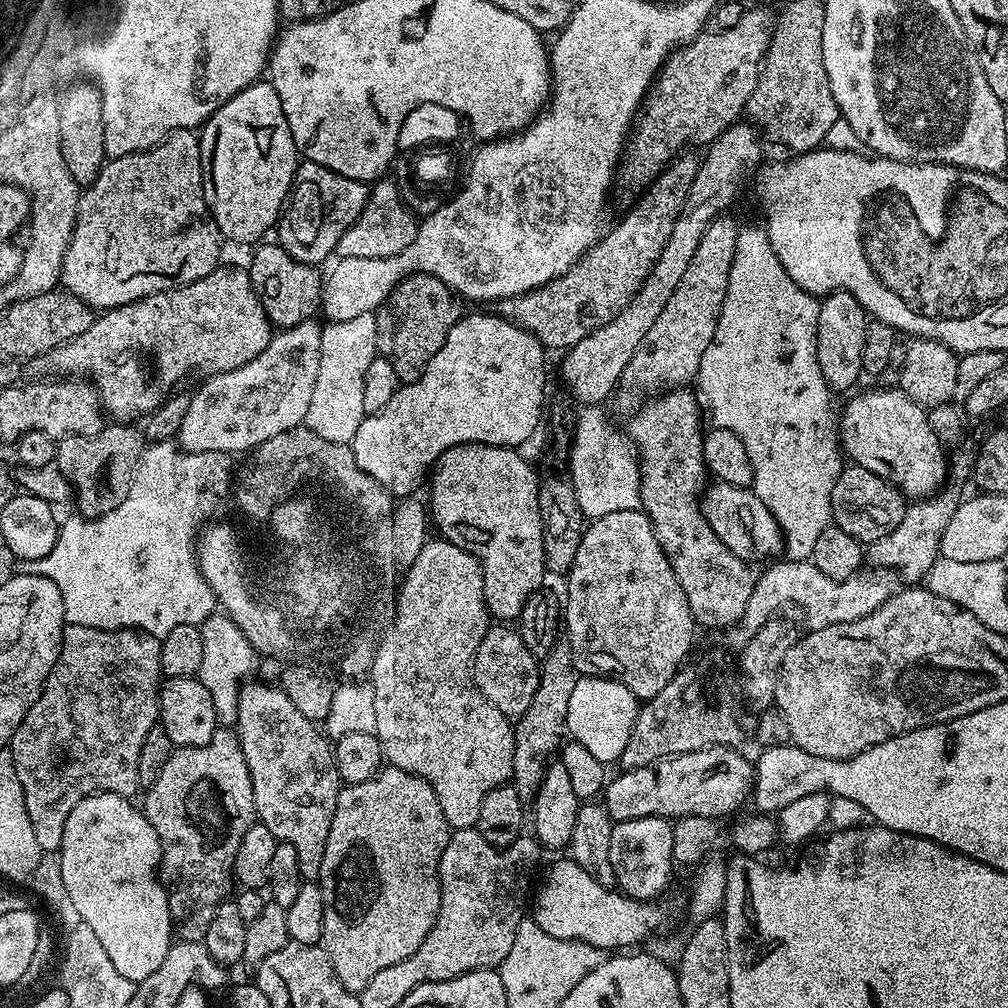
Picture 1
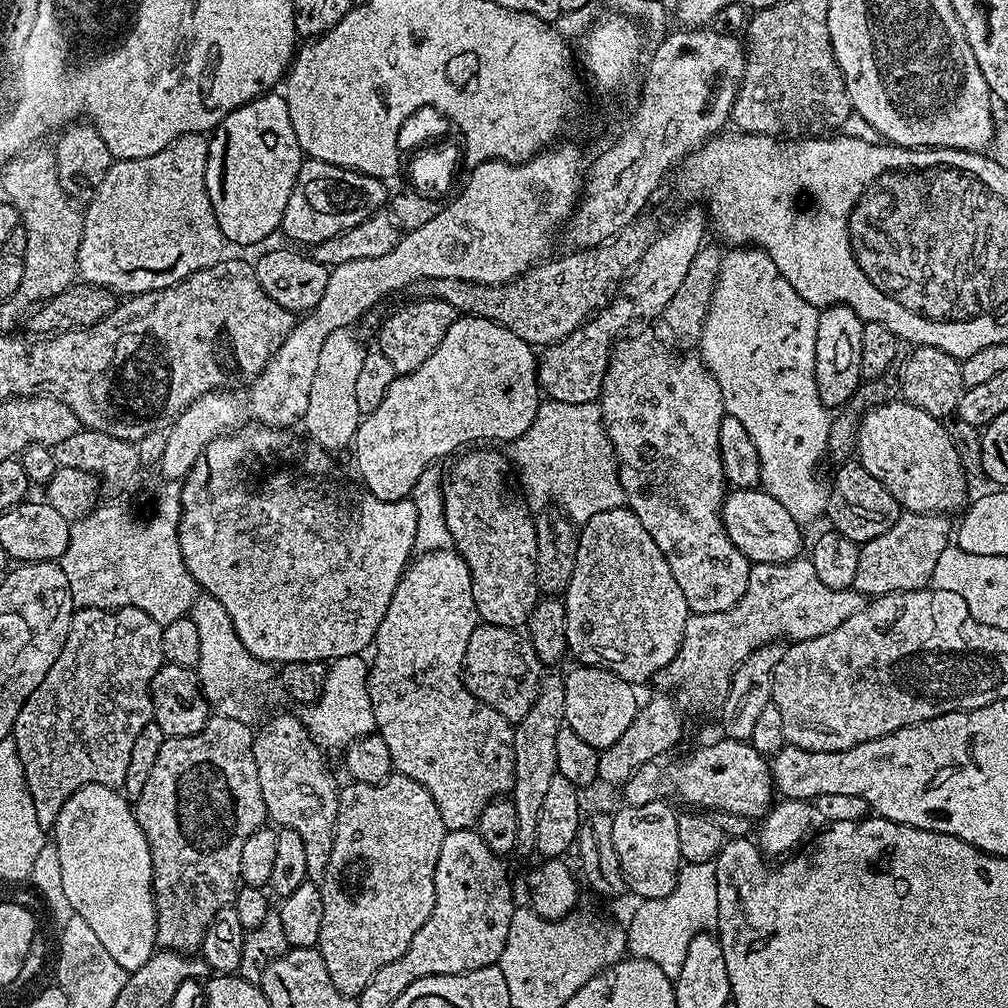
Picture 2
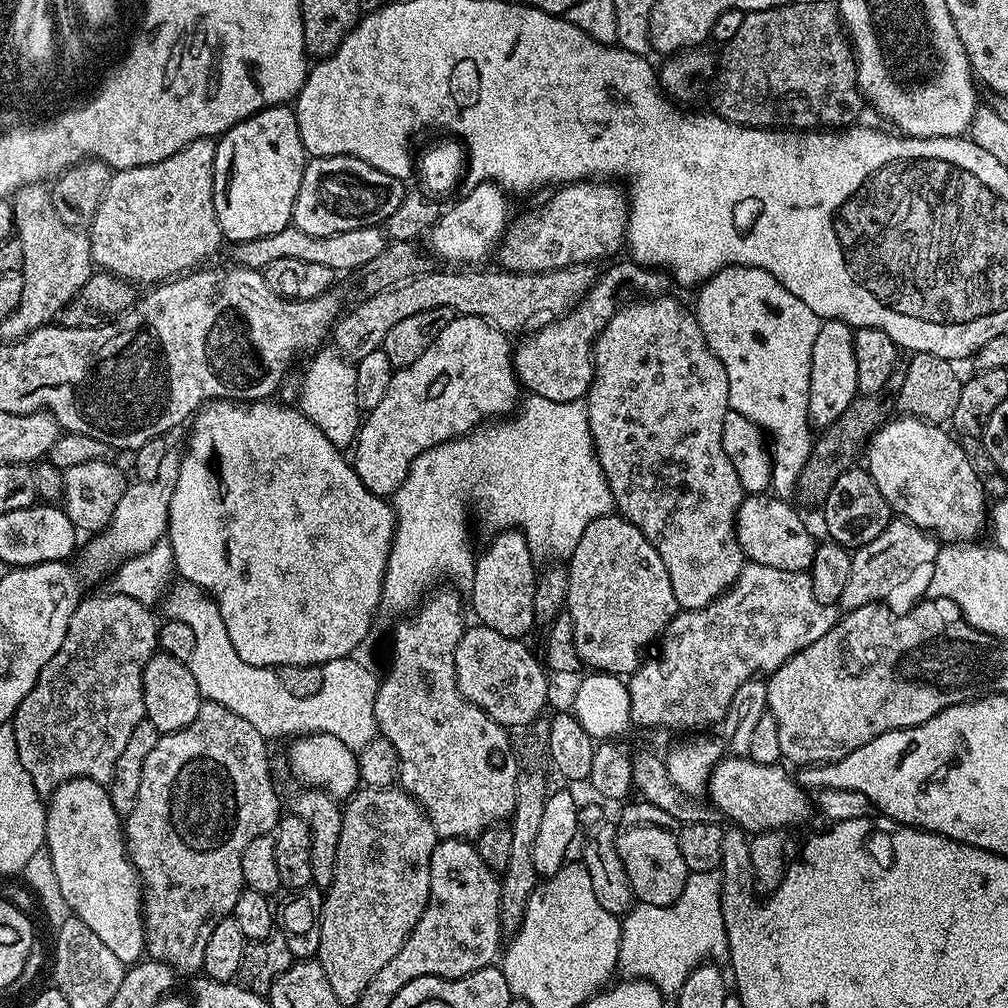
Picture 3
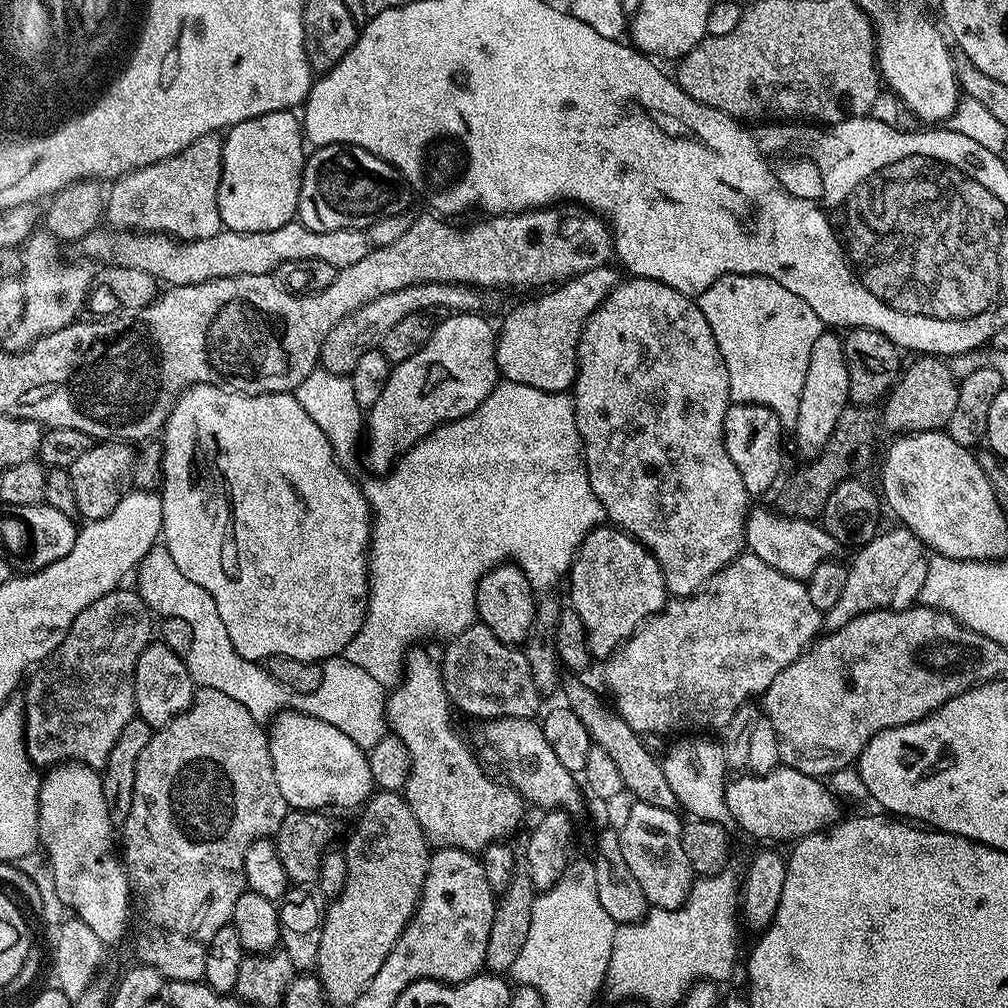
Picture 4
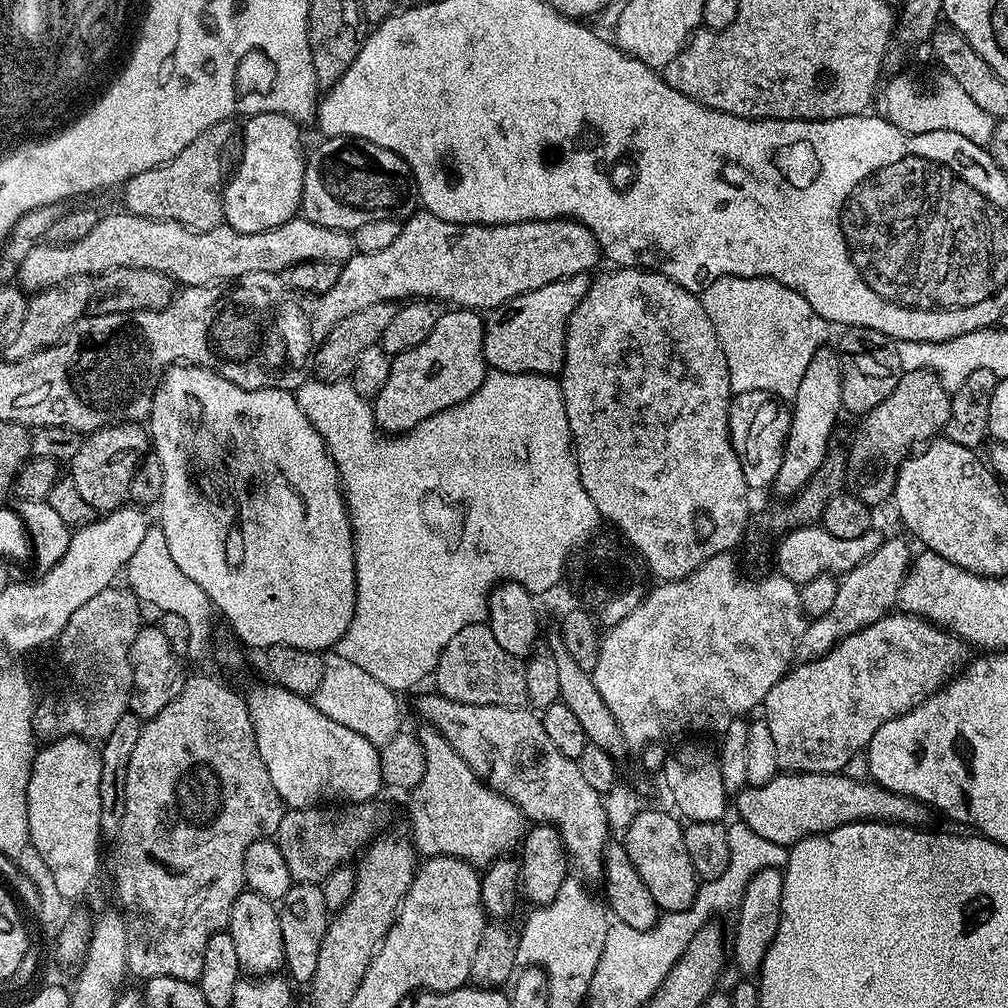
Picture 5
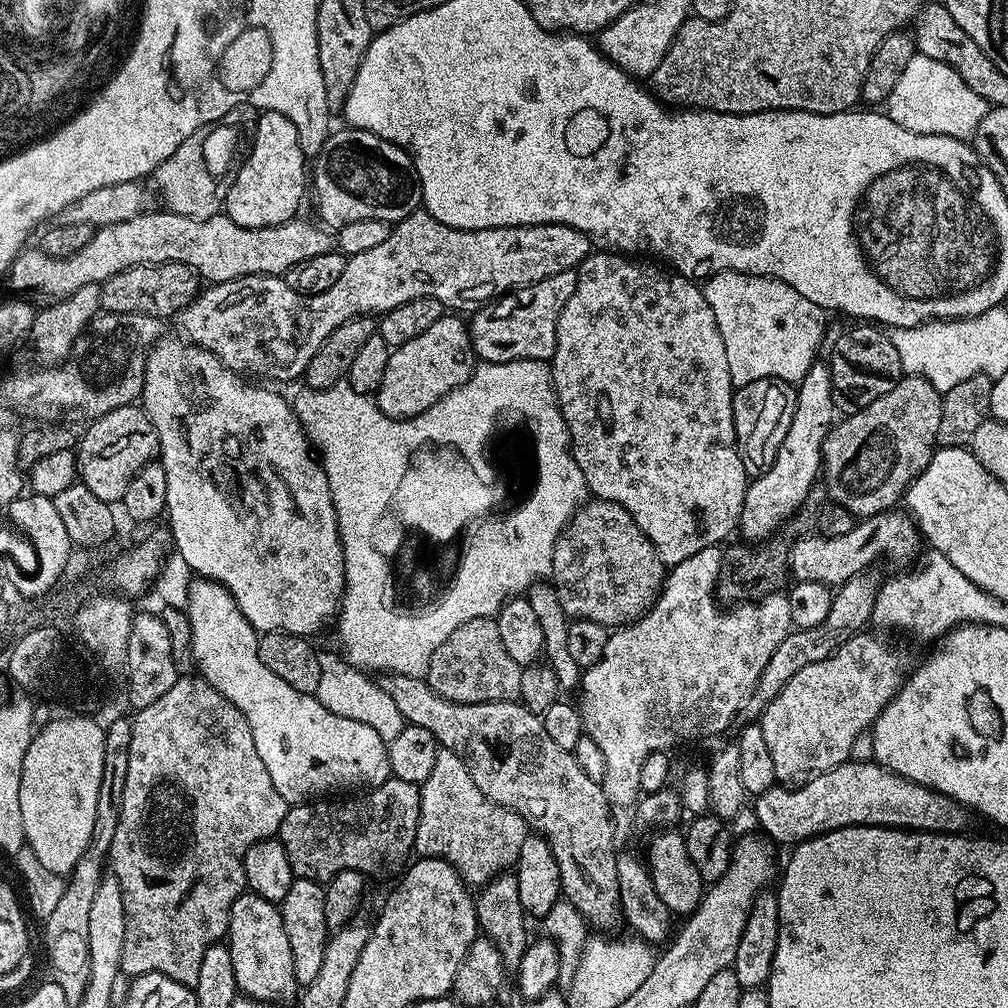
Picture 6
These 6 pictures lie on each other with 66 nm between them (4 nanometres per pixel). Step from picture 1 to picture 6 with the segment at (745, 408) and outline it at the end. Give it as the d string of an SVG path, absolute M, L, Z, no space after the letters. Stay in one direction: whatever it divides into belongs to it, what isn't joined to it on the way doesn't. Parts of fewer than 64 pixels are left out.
M719 272L703 281L702 287L706 302L710 302L710 310L714 310L714 322L718 322L718 330L726 346L726 362L730 365L733 385L758 382L764 378L785 380L787 384L795 385L810 370L810 366L817 363L816 351L824 340L829 317L826 309L810 302L810 298L798 294L794 286L786 286L786 282L775 280L773 276Z

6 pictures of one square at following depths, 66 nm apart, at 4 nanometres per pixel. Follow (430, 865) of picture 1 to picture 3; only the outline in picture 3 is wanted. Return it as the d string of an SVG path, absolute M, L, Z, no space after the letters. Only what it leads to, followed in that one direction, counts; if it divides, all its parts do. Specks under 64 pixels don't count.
M361 786L347 797L340 814L334 882L326 889L324 906L320 910L318 953L326 982L330 982L330 990L334 990L338 1002L356 1005L358 998L362 998L362 990L374 982L374 974L402 950L408 933L418 926L418 918L422 918L430 898L430 858L437 843L438 837L426 810L403 788Z

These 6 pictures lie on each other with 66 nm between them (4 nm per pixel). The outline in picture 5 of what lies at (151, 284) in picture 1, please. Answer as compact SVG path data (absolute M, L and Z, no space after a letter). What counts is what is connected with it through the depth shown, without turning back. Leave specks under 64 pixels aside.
M224 120L221 124L210 126L210 130L202 130L182 154L170 158L170 162L158 165L157 168L146 170L137 176L131 176L123 185L123 207L136 216L145 216L151 220L169 220L178 222L182 226L192 229L193 232L205 232L214 230L224 224L224 185L226 183L226 171L224 172L224 147L232 136L232 120Z

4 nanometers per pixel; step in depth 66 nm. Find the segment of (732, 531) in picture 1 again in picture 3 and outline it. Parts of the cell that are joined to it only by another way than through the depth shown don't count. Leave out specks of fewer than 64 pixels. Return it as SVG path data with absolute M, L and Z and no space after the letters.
M775 494L745 495L736 515L736 537L751 563L774 566L774 570L807 572L812 567L818 540L812 537L803 518L788 503L787 499Z

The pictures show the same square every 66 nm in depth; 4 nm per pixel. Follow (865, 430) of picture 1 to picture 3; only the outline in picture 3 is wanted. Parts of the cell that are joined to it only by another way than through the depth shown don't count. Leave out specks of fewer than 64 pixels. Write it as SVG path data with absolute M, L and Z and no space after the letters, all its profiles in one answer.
M897 415L873 432L866 449L866 467L897 517L934 534L941 542L972 542L983 528L985 531L990 504L978 474L974 474L974 466L970 466L970 458L966 458L963 443L951 431L944 430L941 425L929 424L916 416Z

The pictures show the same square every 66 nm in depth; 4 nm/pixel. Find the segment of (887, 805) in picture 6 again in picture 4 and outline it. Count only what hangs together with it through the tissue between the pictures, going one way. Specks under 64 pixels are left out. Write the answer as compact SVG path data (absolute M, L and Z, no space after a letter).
M783 766L761 776L740 774L736 778L729 779L725 786L731 823L756 840L795 842L815 832L823 832L841 819L840 804L823 779Z

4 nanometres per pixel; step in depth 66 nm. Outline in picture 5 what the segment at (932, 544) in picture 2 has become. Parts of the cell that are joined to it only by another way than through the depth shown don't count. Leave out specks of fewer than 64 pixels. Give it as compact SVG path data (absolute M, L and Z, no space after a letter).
M885 539L862 563L854 566L854 570L843 573L839 577L838 594L834 597L830 610L826 610L826 614L815 617L805 627L796 647L795 659L800 662L819 660L839 640L845 640L850 634L889 615L897 607L900 587L913 559L913 549L908 549L906 541Z

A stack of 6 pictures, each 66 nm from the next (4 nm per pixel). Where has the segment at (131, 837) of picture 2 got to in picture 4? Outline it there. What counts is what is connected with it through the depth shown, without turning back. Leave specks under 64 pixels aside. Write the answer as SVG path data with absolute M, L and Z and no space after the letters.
M61 762L45 771L40 782L40 797L38 798L38 830L40 838L39 847L42 849L43 855L46 857L47 864L53 870L54 886L57 887L57 896L61 905L69 913L74 914L75 919L86 922L86 926L90 926L90 930L94 930L94 934L98 934L98 938L106 946L116 944L120 939L125 939L126 933L130 928L130 893L128 891L128 875L124 873L124 866L121 857L118 855L118 848L112 845L112 832L114 825L110 822L110 814L106 811L106 797L102 795L102 775L97 769L91 768L89 764L79 762Z

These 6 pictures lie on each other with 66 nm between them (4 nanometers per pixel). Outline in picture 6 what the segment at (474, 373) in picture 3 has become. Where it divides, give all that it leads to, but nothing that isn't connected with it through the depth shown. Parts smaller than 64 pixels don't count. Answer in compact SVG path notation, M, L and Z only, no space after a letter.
M445 314L423 334L418 334L418 338L406 342L406 346L389 351L386 375L382 378L382 386L374 393L374 399L391 420L412 420L421 416L434 406L434 402L462 386L476 369L478 357L472 348L468 324L456 316L459 315Z

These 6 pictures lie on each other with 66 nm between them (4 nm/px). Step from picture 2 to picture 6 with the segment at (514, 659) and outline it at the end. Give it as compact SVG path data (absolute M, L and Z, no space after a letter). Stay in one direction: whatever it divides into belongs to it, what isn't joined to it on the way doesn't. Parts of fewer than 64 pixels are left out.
M493 617L470 618L470 622L462 622L462 626L434 650L426 679L433 690L450 702L481 704L516 700L522 686L521 667L506 654L506 646L502 646L502 637Z

